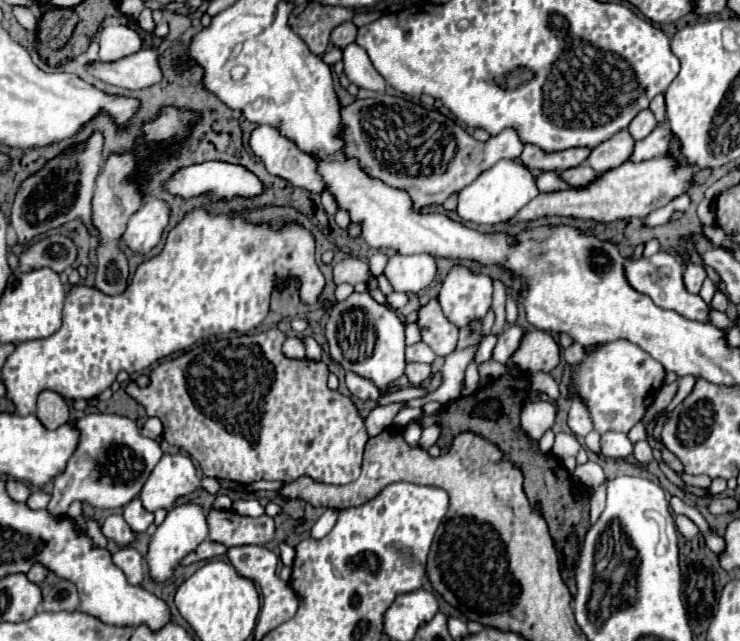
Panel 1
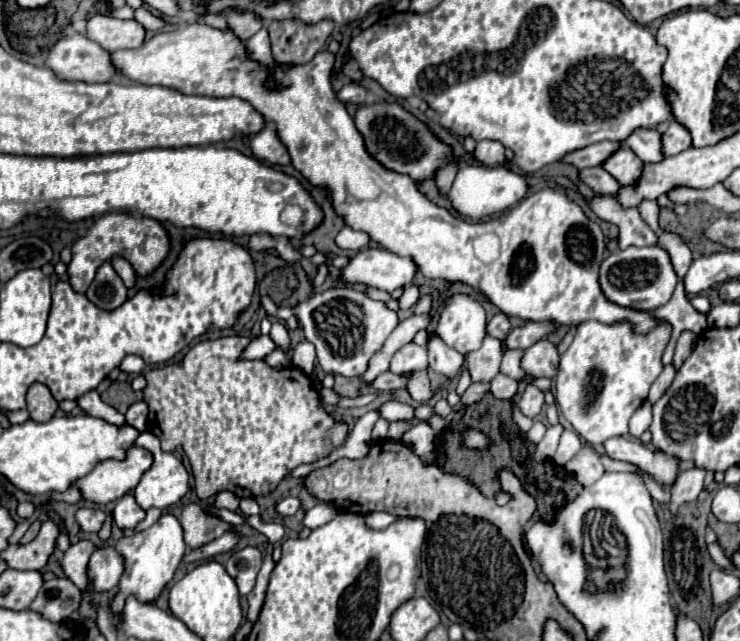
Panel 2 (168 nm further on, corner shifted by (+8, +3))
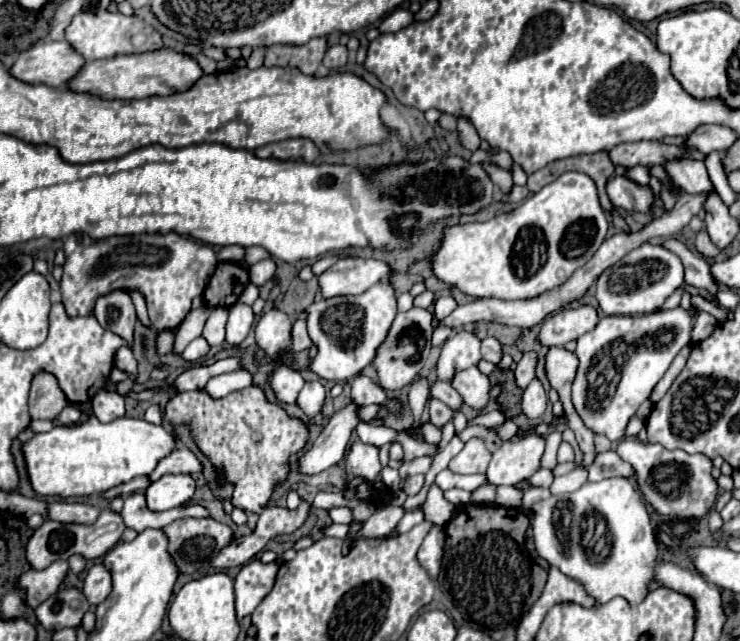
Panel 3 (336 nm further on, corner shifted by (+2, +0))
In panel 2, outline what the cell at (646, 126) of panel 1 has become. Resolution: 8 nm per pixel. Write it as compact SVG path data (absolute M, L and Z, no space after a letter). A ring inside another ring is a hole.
M635 128L633 134L625 140L625 144L643 160L643 162L659 162L661 154L661 134L651 128Z

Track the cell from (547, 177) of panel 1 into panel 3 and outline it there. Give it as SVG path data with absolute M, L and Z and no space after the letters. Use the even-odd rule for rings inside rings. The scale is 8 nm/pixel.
M669 239L669 241L665 241L663 245L681 259L681 263L683 263L683 267L685 267L685 285L705 289L709 295L717 295L719 285L717 285L717 281L715 281L713 275L711 275L709 263L707 263L701 255L691 253L691 251L685 247L685 243L681 243L681 241L677 241L677 239Z

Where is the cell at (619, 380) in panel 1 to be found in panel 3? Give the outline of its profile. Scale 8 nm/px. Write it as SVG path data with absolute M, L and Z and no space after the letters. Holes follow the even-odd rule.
M693 305L691 311L675 307L649 315L603 317L593 331L577 339L575 355L579 357L579 369L573 381L573 405L593 433L601 433L611 441L619 441L625 435L627 421L649 399L681 347L691 341L697 313L699 309Z

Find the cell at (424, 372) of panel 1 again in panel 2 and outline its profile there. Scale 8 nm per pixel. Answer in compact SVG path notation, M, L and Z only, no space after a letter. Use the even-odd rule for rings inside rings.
M417 370L409 376L409 382L407 382L407 392L413 396L413 400L417 402L427 402L433 392L429 388L429 376L427 376L427 370Z

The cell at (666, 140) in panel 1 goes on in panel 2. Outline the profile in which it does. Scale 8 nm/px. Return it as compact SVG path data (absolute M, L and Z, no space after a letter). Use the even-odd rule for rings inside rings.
M671 120L667 132L661 136L661 146L663 146L665 156L673 156L691 146L691 136L679 122Z

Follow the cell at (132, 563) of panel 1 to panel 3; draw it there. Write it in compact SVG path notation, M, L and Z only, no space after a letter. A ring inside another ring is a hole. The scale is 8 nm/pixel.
M99 563L99 565L93 565L85 577L85 585L83 585L83 595L87 597L87 601L91 605L99 605L107 599L109 595L109 571L105 571L105 567Z

